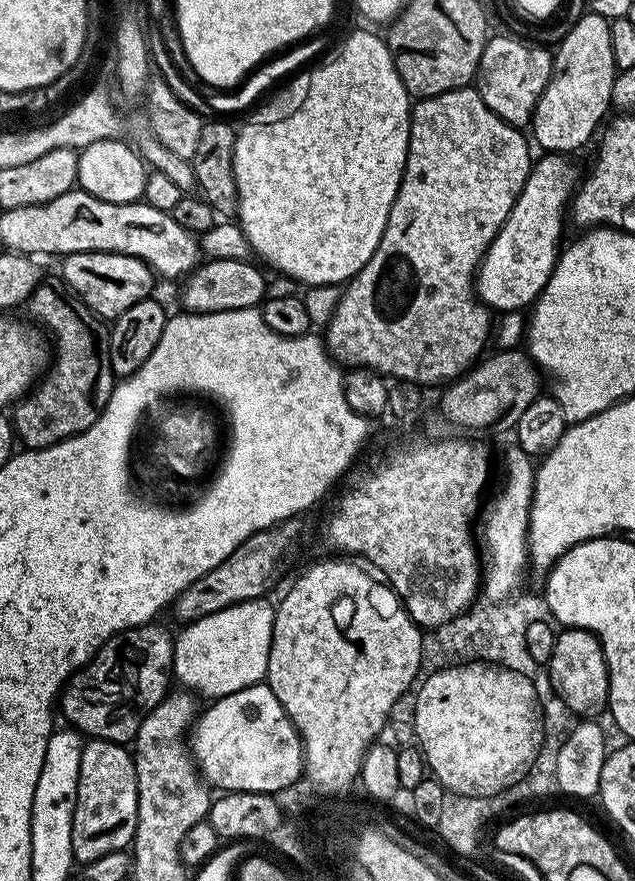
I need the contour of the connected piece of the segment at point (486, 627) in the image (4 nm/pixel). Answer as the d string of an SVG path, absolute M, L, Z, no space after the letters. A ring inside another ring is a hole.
M509 598L503 602L485 603L485 608L477 607L475 610L463 612L443 627L429 631L424 637L422 665L455 666L473 662L501 664L504 668L521 672L523 676L530 678L534 690L543 698L544 747L540 750L538 766L543 772L551 773L558 758L560 745L566 737L565 730L573 727L574 717L566 702L562 702L560 696L553 694L552 679L548 676L547 667L536 664L534 658L530 658L530 652L526 650L526 626L530 626L530 622L541 615L541 605L537 601L536 605L532 600L520 599Z

